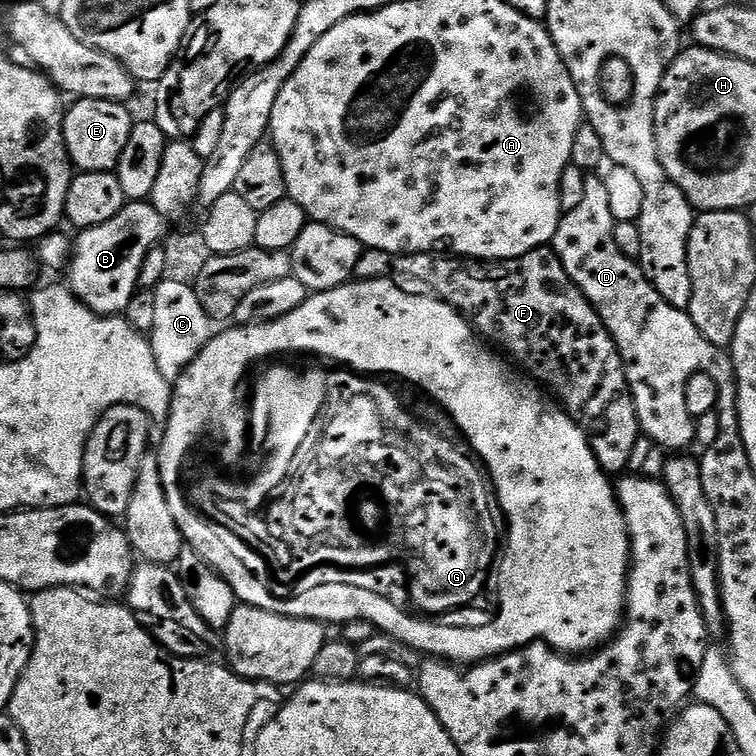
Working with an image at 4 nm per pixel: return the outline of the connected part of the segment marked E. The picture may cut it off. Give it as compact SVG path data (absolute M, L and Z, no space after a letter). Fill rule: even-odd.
M77 99L64 114L64 145L80 172L111 172L130 138L134 117L115 100Z

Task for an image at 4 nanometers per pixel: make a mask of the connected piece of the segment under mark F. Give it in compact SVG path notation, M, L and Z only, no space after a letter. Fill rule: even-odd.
M545 246L530 250L530 254L522 254L513 260L491 262L461 258L455 254L440 255L419 252L413 256L392 256L388 252L369 248L358 258L355 279L382 280L391 276L405 276L408 280L425 284L428 287L425 289L431 295L445 300L450 307L456 309L485 341L493 345L501 344L505 348L503 351L533 381L539 382L549 393L554 394L564 411L586 434L594 458L604 472L627 473L628 463L636 452L636 443L642 440L642 433L638 414L634 410L632 391L626 382L624 363L610 330L606 330L596 307L584 297L578 286L574 286L558 254L551 247Z

